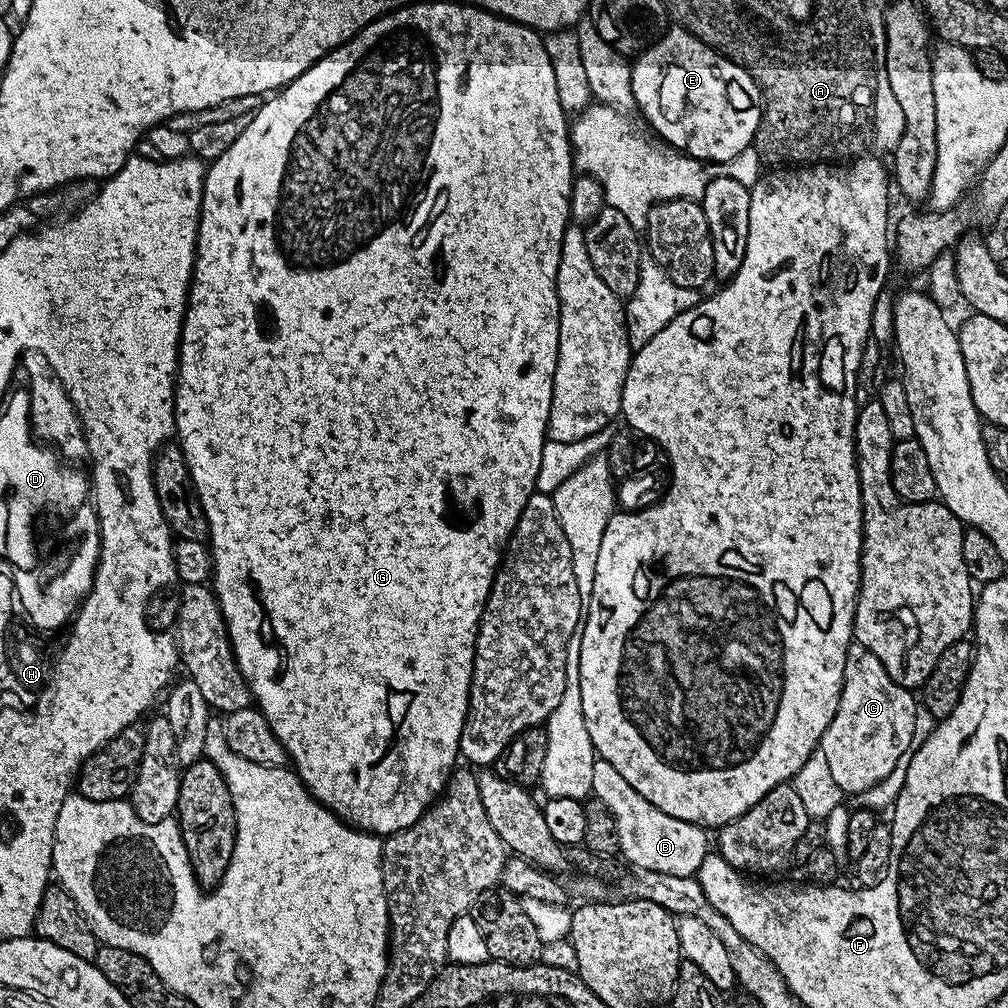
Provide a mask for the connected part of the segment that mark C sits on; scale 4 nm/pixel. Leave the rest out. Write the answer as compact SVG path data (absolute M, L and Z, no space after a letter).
M852 643L846 654L846 670L838 710L820 739L819 752L826 754L834 782L845 794L859 794L882 782L900 760L909 755L914 738L914 718L918 707L911 691L886 674L886 666L866 650Z

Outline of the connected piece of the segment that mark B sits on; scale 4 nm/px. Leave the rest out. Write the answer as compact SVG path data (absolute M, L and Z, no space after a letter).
M599 758L594 762L591 795L601 800L610 810L610 814L614 814L620 852L628 864L633 864L633 869L695 876L698 866L702 866L702 858L710 855L710 836L704 833L707 831L701 825L674 818L658 810L658 806L646 802L646 798L642 798L642 794L638 794L638 790L634 790L634 786L630 786L630 782L626 782L626 778L622 778L622 774L618 774L618 770L610 766L610 762Z

